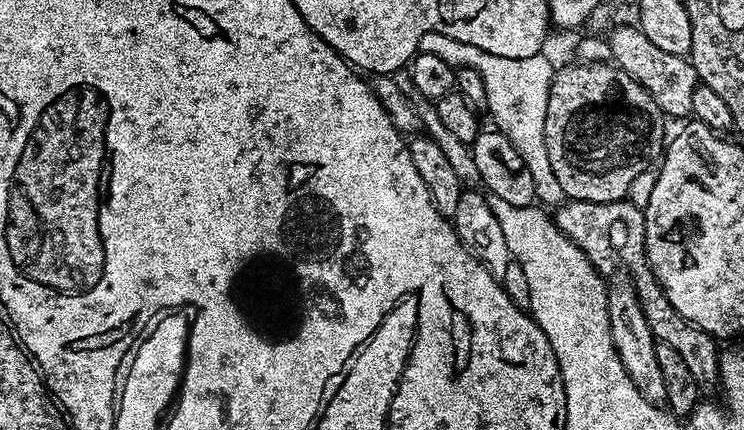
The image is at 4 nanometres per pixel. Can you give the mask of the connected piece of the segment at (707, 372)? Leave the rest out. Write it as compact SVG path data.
M627 198L597 204L568 200L557 212L554 212L554 219L561 232L567 234L582 249L586 258L590 258L590 262L601 274L607 273L607 268L615 266L616 252L620 255L620 264L628 268L627 279L636 286L636 293L642 302L642 310L646 314L646 322L650 322L650 330L654 338L661 344L674 346L674 350L682 354L686 367L690 369L690 374L694 374L694 382L698 382L701 390L708 390L712 387L715 389L720 379L718 363L720 348L717 337L711 336L706 330L682 318L678 310L674 310L670 298L666 298L646 254L644 209L639 208Z

